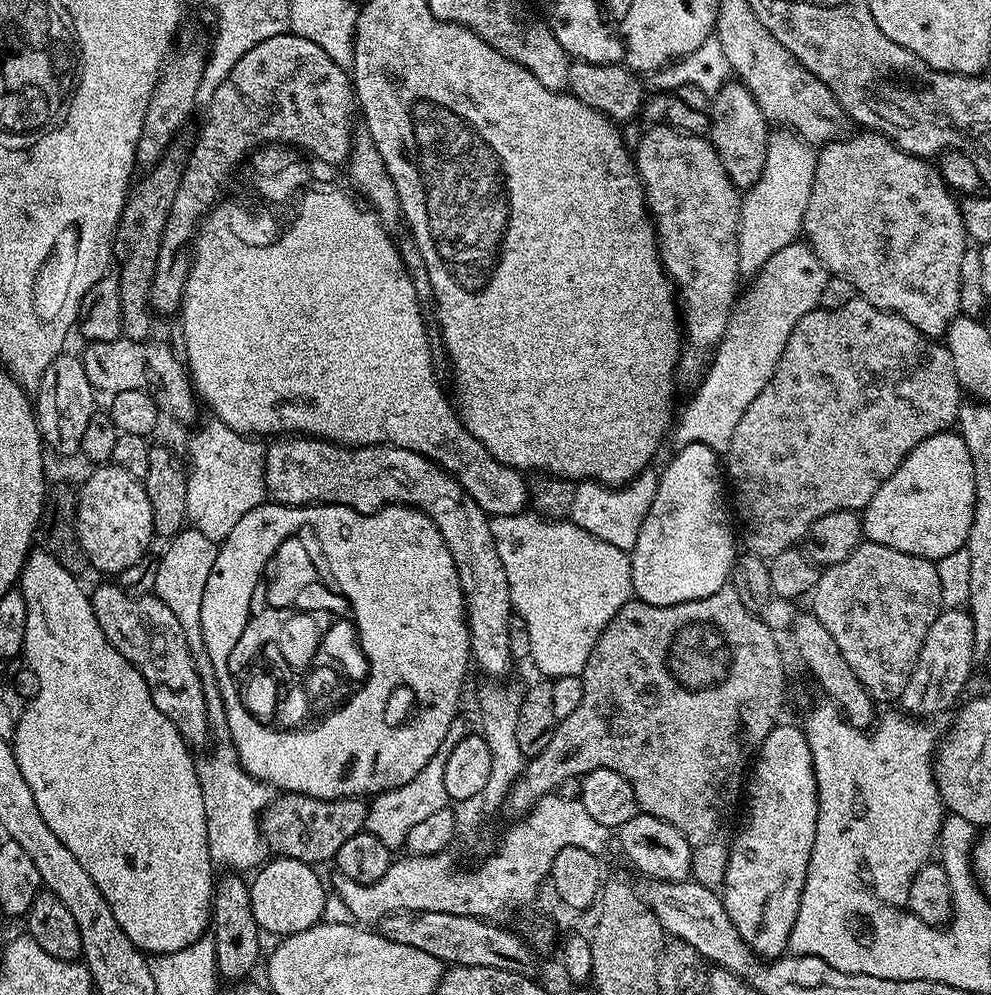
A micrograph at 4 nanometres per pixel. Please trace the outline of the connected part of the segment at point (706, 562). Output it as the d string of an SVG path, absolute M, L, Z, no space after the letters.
M684 444L681 449L681 452L662 468L650 514L646 514L642 530L638 530L638 542L634 542L630 551L632 591L635 599L650 606L674 606L714 594L729 583L732 568L738 557L738 536L737 533L736 536L732 533L734 520L730 515L729 501L728 504L724 501L726 480L722 475L721 457L720 460L716 457L719 456L717 449L705 444Z

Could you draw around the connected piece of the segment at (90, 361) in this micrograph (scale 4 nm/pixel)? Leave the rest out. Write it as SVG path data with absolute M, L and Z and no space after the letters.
M155 339L94 341L82 352L86 376L97 393L115 394L120 391L138 390L148 392L159 407L169 412L180 424L197 423L196 402L198 396L190 381L185 363L164 344L155 344Z

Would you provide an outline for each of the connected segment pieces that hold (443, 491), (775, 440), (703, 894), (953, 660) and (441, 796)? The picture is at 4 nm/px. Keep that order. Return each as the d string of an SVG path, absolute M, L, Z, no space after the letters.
M284 434L273 439L265 447L264 477L268 496L278 504L289 506L341 504L353 508L364 516L371 516L373 512L379 512L389 504L406 504L410 508L425 512L434 522L434 526L438 526L446 546L452 552L454 566L458 570L460 589L464 595L464 611L468 621L468 646L471 659L488 675L485 677L500 678L496 676L507 674L508 667L514 664L508 629L514 611L502 561L498 558L494 538L491 537L490 517L488 513L482 511L478 502L474 502L474 498L470 498L465 488L439 464L426 459L414 450L396 448L392 444L345 446L333 444L331 440L318 440L315 436Z
M855 298L856 300L848 300L845 304L840 304L837 308L826 308L826 306L819 306L813 309L812 312L806 314L796 326L794 326L794 334L790 334L790 342L786 342L786 350L782 350L782 358L778 358L778 366L774 370L774 378L770 378L770 382L766 382L766 387L762 389L762 394L758 394L758 398L754 398L754 402L750 402L750 406L746 410L746 414L742 414L742 419L738 422L738 427L733 430L732 437L728 443L726 449L726 472L730 477L730 484L736 487L736 504L734 500L734 512L738 517L738 524L744 527L744 536L742 532L742 544L744 544L749 553L761 558L773 558L778 554L782 554L788 548L799 545L803 541L804 537L808 535L810 526L814 522L818 522L818 518L822 518L826 514L834 514L838 510L850 510L855 512L857 510L863 510L871 499L874 498L880 488L880 484L886 482L888 478L899 468L899 464L906 459L907 455L919 443L925 442L932 435L936 435L939 432L949 431L959 421L960 418L960 406L962 403L962 389L958 378L954 374L954 358L950 358L947 347L943 343L937 342L935 339L923 336L923 334L917 330L917 328L910 322L906 322L906 318L902 318L898 314L888 312L885 308L876 308L869 300L863 298Z
M688 878L680 881L652 880L648 885L648 889L643 889L643 900L659 920L665 933L683 941L687 947L698 950L705 961L725 968L728 965L730 918L724 909L721 893Z
M963 607L948 608L936 617L934 626L930 626L930 634L926 634L926 642L922 642L922 650L918 654L918 662L910 674L910 682L906 682L906 690L900 696L899 703L904 704L903 711L912 718L929 718L938 711L946 711L953 707L960 696L960 691L968 684L968 675L974 671L972 654L974 652L974 622L972 615Z
M456 724L456 728L451 728L452 732L446 730L446 738L442 738L444 748L438 746L438 754L410 778L402 786L398 786L389 792L381 792L371 797L367 805L368 816L365 818L364 828L378 838L387 848L400 850L405 847L407 835L418 822L425 821L430 814L435 814L438 810L449 807L450 801L445 787L446 762L450 761L450 754L454 751L454 746L463 740L460 732L464 732L464 724Z

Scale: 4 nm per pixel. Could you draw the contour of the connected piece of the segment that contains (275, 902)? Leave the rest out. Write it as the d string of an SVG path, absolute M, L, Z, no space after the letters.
M277 857L267 861L251 879L251 909L261 931L287 936L300 933L323 919L328 890L311 865L296 859Z

